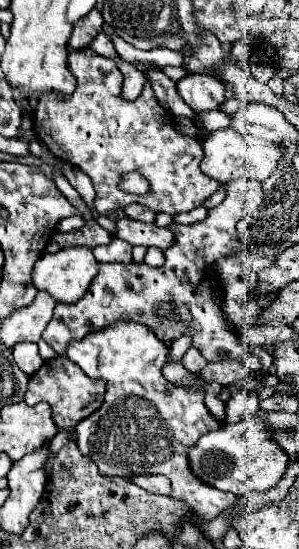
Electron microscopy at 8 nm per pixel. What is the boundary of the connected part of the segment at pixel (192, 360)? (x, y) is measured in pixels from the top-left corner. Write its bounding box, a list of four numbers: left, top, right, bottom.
[182,347,206,373]

